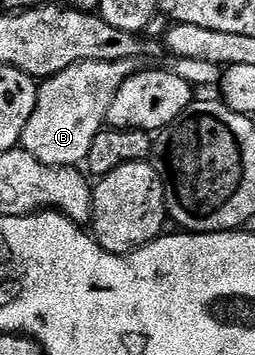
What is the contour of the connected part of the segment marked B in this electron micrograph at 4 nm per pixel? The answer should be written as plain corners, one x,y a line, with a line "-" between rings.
135,59
126,61
86,61
70,65
70,69
62,69
62,73
51,75
39,84
36,92
34,113
30,113
30,121
26,121
26,129
20,138
23,150
30,152
39,163
51,167
76,167
83,164
90,153
90,145
94,137
105,130
108,110
122,85
138,69

